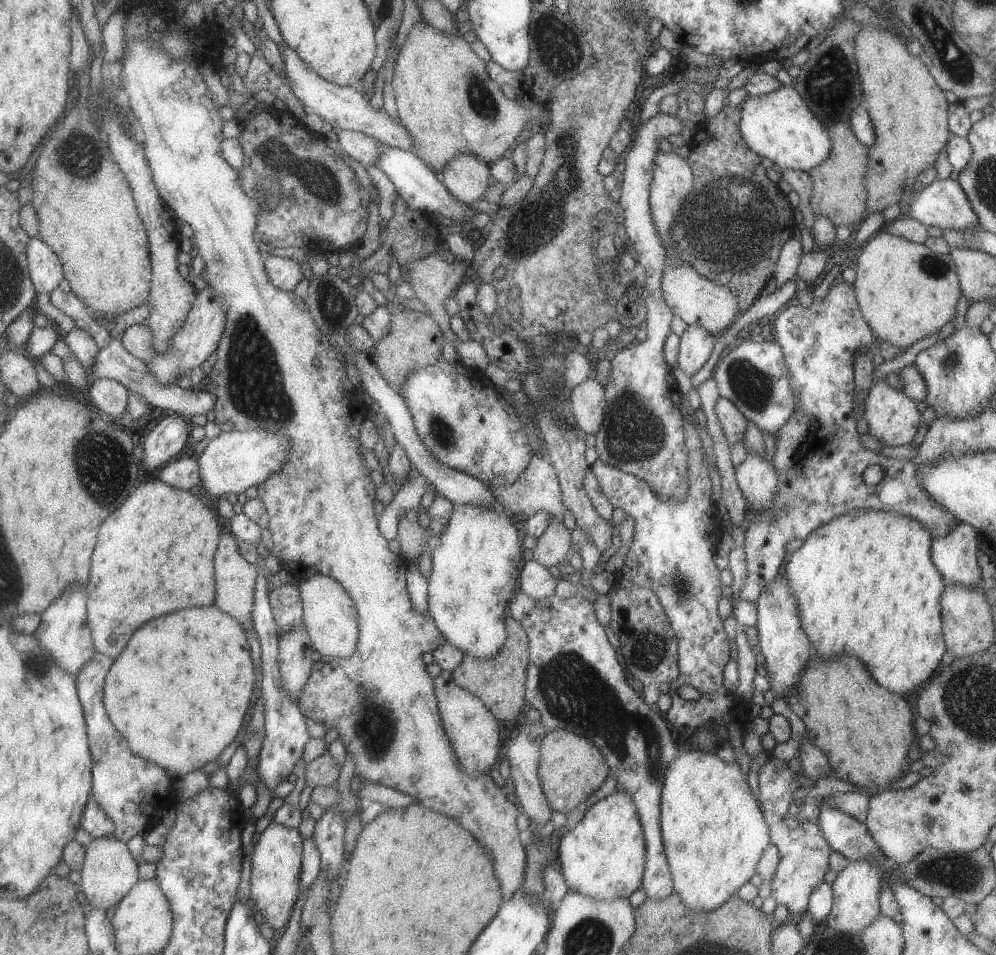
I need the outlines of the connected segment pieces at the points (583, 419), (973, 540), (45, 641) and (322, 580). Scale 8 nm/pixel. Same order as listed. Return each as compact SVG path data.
M595 378L577 385L570 394L576 424L585 434L596 434L605 415L605 388Z
M966 523L955 524L947 535L933 537L932 560L946 582L980 587L979 538L980 532Z
M79 585L68 587L61 597L58 597L54 602L50 603L46 610L41 612L41 621L33 636L51 653L52 658L60 668L63 668L76 678L80 669L97 651L87 619L86 589Z
M314 573L305 580L298 580L301 599L303 600L303 624L308 631L314 650L327 657L347 659L356 652L359 641L359 614L352 597L346 589L332 577Z

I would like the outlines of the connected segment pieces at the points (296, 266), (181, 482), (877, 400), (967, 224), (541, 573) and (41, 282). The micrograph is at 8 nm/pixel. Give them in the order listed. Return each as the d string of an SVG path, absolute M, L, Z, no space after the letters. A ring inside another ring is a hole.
M265 255L264 264L270 282L283 291L293 291L304 278L300 263L292 258Z
M192 456L171 460L160 468L155 476L170 486L187 491L195 491L198 485L202 484L199 460Z
M886 377L880 379L876 384L873 384L869 390L865 403L863 404L863 417L868 425L868 432L877 438L882 444L882 448L886 446L907 446L914 440L920 422L922 422L922 414L916 407L917 402L913 401L901 389L895 389L887 383Z
M943 179L934 180L924 188L919 194L912 194L914 182L908 184L903 194L903 198L898 202L900 206L907 204L910 206L910 217L916 218L926 226L938 226L941 229L956 229L959 231L972 231L979 228L979 218L964 189L957 180Z
M534 560L525 562L519 574L520 584L517 590L532 599L547 599L548 596L554 595L558 581L548 569Z
M32 237L27 244L29 275L36 292L50 294L65 278L60 257L42 239Z

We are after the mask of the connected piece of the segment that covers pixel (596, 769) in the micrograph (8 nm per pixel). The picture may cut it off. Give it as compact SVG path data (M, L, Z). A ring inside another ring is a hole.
M562 729L547 733L541 742L539 777L554 812L568 814L606 782L608 763L600 749L587 738Z

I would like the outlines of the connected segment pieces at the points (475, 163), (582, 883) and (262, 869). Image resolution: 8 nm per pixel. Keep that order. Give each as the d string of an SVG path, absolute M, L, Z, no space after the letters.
M466 153L456 155L439 176L448 192L467 205L484 200L486 188L493 183L491 167Z
M614 791L586 811L584 818L560 841L560 872L567 887L602 901L629 899L640 886L646 862L643 826L628 793Z
M270 823L262 832L258 844L251 854L251 899L252 908L265 918L276 935L284 932L292 908L300 891L303 863L303 836L298 829Z

